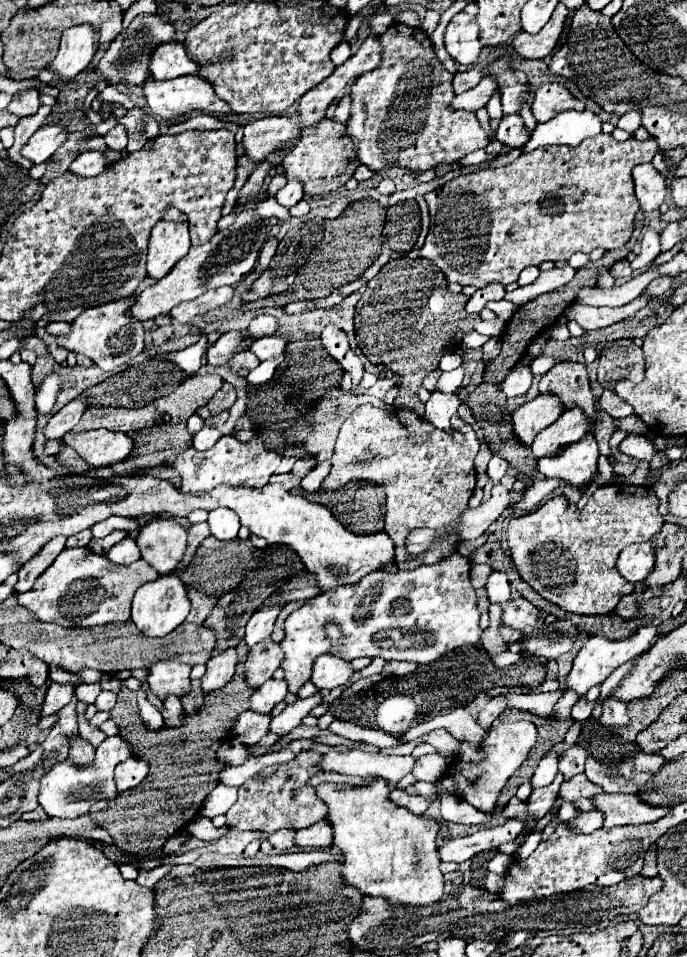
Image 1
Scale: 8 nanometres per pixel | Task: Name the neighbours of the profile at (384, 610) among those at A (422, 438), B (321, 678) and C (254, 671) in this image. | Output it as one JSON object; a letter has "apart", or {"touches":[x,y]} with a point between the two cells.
{"A":{"touches":[426,563]},"B":{"touches":[323,654]},"C":{"touches":[282,652]}}

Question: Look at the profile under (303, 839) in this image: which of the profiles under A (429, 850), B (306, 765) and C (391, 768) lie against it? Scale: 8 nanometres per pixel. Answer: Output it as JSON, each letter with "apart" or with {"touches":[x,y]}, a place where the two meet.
{"A":{"touches":[332,831]},"B":{"touches":[311,824]},"C":"apart"}

